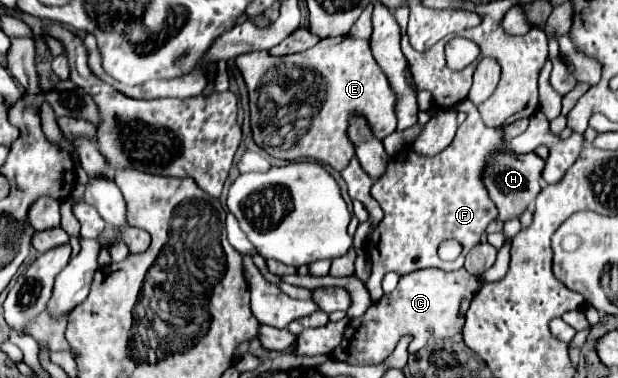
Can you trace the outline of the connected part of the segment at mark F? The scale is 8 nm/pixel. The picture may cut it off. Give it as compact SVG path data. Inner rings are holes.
M463 99L461 105L463 107L459 111L467 111L467 119L459 125L457 135L447 149L443 149L435 157L423 157L403 151L389 161L385 175L371 187L371 195L385 213L365 247L371 261L371 273L365 281L365 287L369 289L373 301L379 300L384 294L381 279L387 271L405 275L425 267L437 267L445 271L463 267L467 251L479 243L489 221L497 217L497 209L481 183L481 171L485 167L485 161L491 156L498 151L529 153L539 145L545 145L549 149L549 157L545 161L543 179L547 183L557 183L583 149L583 135L575 133L569 139L553 135L549 131L547 117L541 111L531 117L527 131L513 141L506 142L501 129L489 129L483 125L477 107L473 107L473 101ZM447 239L455 239L463 245L463 251L455 261L441 261L437 255L439 245Z

